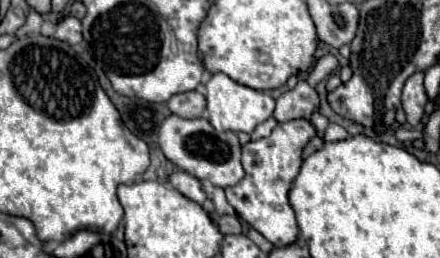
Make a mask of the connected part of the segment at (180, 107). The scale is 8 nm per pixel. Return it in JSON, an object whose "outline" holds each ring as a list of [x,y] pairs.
{"outline":[[[185,92],[185,94],[175,94],[169,102],[167,108],[171,114],[177,114],[181,118],[201,118],[205,114],[205,96],[199,92]]]}

